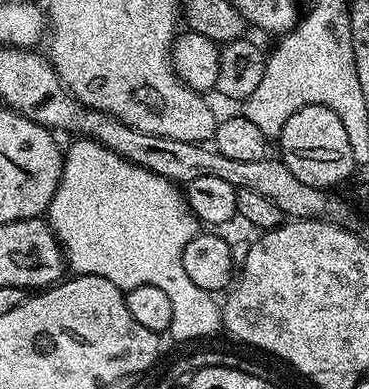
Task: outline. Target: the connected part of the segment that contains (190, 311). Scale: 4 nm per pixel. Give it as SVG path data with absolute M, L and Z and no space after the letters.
M75 140L72 142L75 143L69 148L66 147L65 150L63 175L59 181L58 192L51 201L51 206L45 215L51 231L58 238L59 244L63 248L66 265L70 269L72 266L72 271L75 274L92 274L93 276L101 276L105 280L113 280L113 284L117 284L117 288L124 292L133 288L141 288L141 284L153 284L153 288L161 288L161 292L165 292L165 296L169 296L169 300L173 304L173 320L171 321L169 334L170 337L175 337L179 342L191 342L194 338L196 341L205 333L213 333L218 326L223 325L220 303L218 301L215 303L216 295L212 291L197 288L197 284L193 284L193 280L189 280L189 276L185 273L185 264L181 264L181 256L185 252L185 244L189 244L189 240L195 237L197 233L197 219L191 213L191 209L187 207L187 199L181 193L180 187L176 183L170 182L168 178L157 176L153 172L149 172L121 156L117 156L117 152L105 148L100 142L92 142L90 140Z

